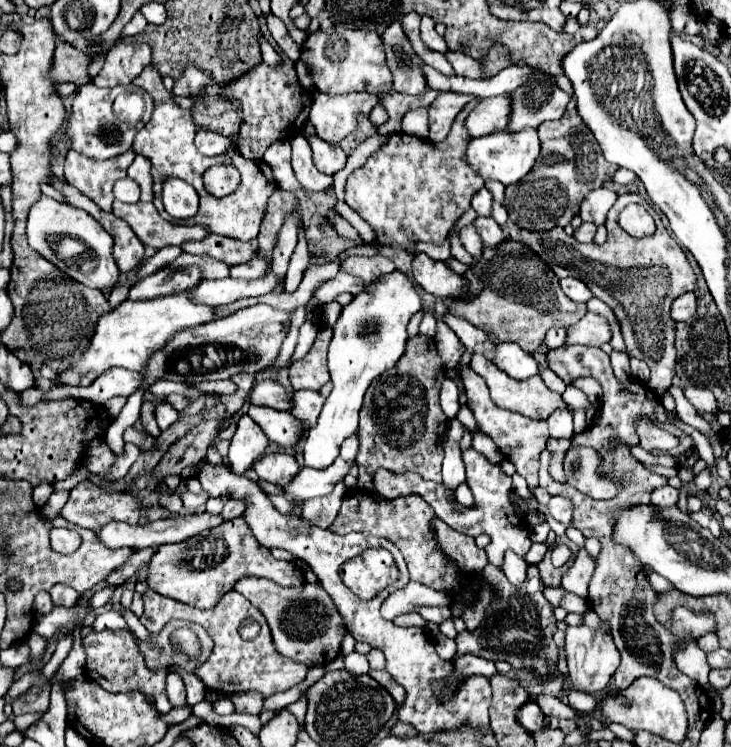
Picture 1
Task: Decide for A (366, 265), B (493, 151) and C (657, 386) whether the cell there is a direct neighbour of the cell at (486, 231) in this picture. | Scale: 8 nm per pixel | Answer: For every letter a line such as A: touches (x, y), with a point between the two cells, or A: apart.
A: apart
B: apart
C: touches (506, 232)

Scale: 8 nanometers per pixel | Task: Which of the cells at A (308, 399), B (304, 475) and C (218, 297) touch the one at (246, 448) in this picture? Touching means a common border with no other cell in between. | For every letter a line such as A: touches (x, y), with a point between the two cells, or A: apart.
A: apart
B: apart
C: apart

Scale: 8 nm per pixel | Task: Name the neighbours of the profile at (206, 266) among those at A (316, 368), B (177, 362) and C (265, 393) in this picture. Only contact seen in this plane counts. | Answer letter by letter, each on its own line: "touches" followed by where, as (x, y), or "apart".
A: apart
B: apart
C: apart

